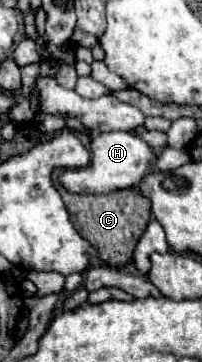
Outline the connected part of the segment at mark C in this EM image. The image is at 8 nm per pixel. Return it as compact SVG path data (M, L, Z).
M60 186L62 200L70 214L72 224L110 266L124 266L132 258L132 250L150 220L150 200L138 188L114 190L110 194L72 194Z

